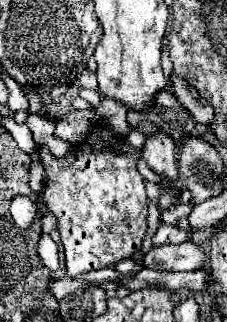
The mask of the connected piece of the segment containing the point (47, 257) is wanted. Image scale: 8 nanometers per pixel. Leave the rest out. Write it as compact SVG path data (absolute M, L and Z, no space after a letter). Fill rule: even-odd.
M41 235L39 243L37 243L37 253L41 257L41 263L49 269L49 271L57 271L59 269L59 247L57 243L49 237L49 235Z

